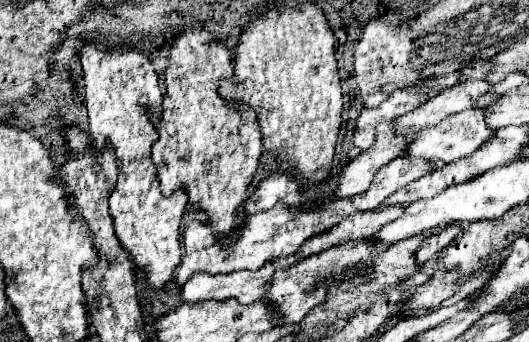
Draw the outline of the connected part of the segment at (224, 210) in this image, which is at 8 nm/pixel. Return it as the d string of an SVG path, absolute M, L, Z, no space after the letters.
M196 29L182 33L170 49L170 63L166 69L166 95L158 123L160 137L152 147L152 163L156 165L156 173L160 179L160 191L164 195L172 195L174 189L184 189L190 205L208 215L208 225L216 227L218 237L222 239L230 239L234 231L238 209L240 205L244 205L250 193L262 155L262 141L254 111L248 105L226 105L218 95L218 81L230 77L232 55L226 45L218 43L216 35Z

